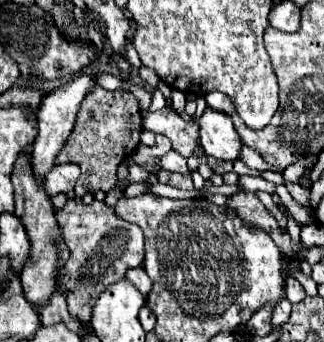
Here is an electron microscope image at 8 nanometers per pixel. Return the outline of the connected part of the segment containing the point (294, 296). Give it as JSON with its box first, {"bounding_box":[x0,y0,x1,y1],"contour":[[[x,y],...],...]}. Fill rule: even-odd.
{"bounding_box":[285,277,305,303],"contour":[[[289,277],[289,279],[287,279],[285,295],[287,295],[287,299],[289,299],[291,303],[299,303],[299,301],[303,301],[303,299],[305,299],[305,289],[301,287],[301,283],[299,283],[297,279]]]}

